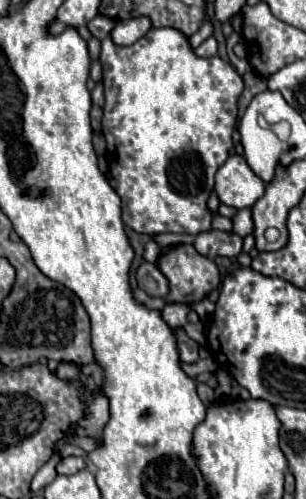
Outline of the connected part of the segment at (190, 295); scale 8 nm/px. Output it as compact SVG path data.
M175 245L175 247L171 247L171 251L167 251L167 253L163 253L159 257L157 265L163 271L163 275L169 279L169 285L171 285L171 291L169 291L167 299L151 299L149 295L141 293L141 289L135 291L137 301L145 303L151 309L163 309L163 303L185 303L185 305L191 305L191 303L201 301L211 289L219 287L217 265L213 263L213 259L199 255L193 245Z

